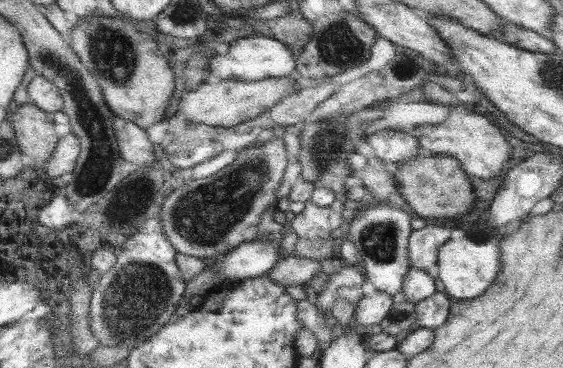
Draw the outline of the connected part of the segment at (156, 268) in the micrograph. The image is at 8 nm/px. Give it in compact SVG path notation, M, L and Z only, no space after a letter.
M151 232L151 234L133 234L127 238L123 248L117 252L117 264L101 276L99 288L93 292L91 304L91 330L101 346L125 346L125 348L139 348L155 334L159 334L167 324L175 320L175 312L187 294L187 282L177 266L177 252L171 240L165 234Z

